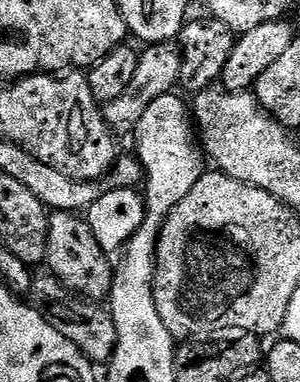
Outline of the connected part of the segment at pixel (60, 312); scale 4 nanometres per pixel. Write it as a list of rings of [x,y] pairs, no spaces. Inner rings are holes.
[[[52,275],[34,276],[27,294],[28,304],[59,331],[83,356],[88,357],[94,363],[108,363],[113,357],[113,348],[117,346],[117,332],[113,315],[104,304],[96,301],[88,301],[77,293],[72,293],[59,278]]]

